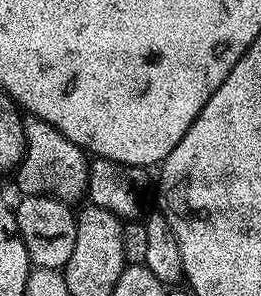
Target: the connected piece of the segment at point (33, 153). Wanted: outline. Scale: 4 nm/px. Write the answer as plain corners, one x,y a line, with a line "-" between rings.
27,115
22,122
22,135
24,137
24,151
22,154
22,162
16,169
18,175
18,188
22,196
51,196
54,200
65,200
67,202
75,202
87,195
86,187
90,181
90,160
87,153
81,148
77,148
72,142
68,142
68,138
64,138
64,134
60,134
60,130
56,130
56,126
52,126
48,122
44,122
40,118

